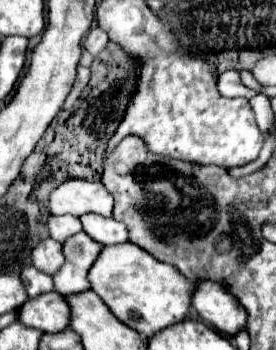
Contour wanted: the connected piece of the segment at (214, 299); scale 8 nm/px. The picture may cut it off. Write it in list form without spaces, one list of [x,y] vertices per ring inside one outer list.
[[[194,280],[192,308],[220,332],[236,334],[238,328],[246,326],[246,310],[218,282]]]

